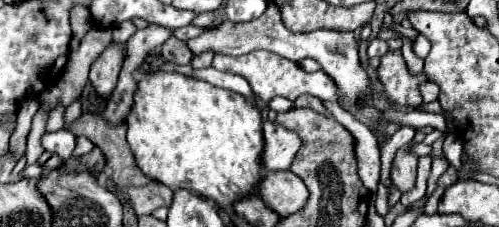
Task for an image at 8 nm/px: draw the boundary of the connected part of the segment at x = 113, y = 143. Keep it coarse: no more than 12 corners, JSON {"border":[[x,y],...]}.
{"border":[[97,114],[71,124],[103,150],[119,188],[147,186],[125,140],[125,122],[109,126]]}

